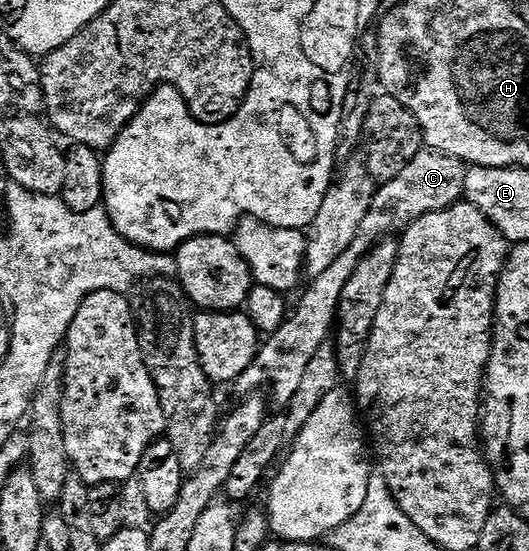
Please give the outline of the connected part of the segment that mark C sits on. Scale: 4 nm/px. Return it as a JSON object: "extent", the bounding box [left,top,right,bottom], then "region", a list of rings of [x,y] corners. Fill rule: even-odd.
{"extent":[241,148,467,408],"region":[[[423,148],[404,168],[404,172],[400,172],[400,176],[381,183],[377,187],[368,216],[364,216],[364,224],[360,224],[360,232],[356,236],[356,240],[352,240],[352,244],[348,244],[348,248],[336,260],[336,264],[332,264],[332,268],[328,268],[319,278],[313,279],[309,283],[310,287],[307,288],[306,295],[299,300],[295,310],[293,307],[292,313],[287,317],[284,325],[261,343],[258,355],[242,374],[241,381],[254,386],[250,388],[262,388],[258,386],[270,385],[275,400],[282,405],[282,408],[289,407],[296,392],[300,392],[300,384],[304,381],[304,371],[308,369],[312,356],[316,356],[318,349],[327,345],[329,338],[326,337],[329,334],[331,337],[332,327],[338,316],[340,296],[344,292],[344,284],[348,284],[348,280],[352,280],[352,272],[356,272],[356,264],[360,264],[362,257],[379,242],[385,242],[391,236],[401,235],[406,227],[411,226],[416,220],[420,220],[420,216],[428,216],[428,212],[440,212],[444,208],[455,206],[457,202],[463,201],[466,192],[464,180],[467,169],[467,163],[461,162],[456,156],[448,156],[439,150]]]}

